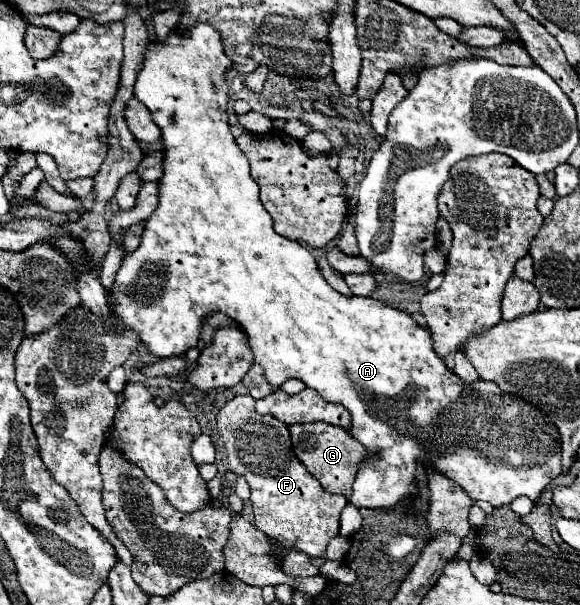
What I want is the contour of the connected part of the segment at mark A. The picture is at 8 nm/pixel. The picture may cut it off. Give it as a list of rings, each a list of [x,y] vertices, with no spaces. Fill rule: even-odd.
[[[196,23],[194,27],[184,29],[184,31],[176,29],[168,35],[166,43],[150,43],[148,45],[144,67],[138,73],[138,79],[134,85],[134,97],[138,101],[142,101],[152,111],[154,121],[162,129],[166,171],[164,171],[164,177],[160,179],[160,203],[144,227],[138,249],[134,253],[126,253],[122,257],[122,265],[116,273],[116,281],[114,281],[112,291],[110,291],[112,301],[114,301],[112,313],[118,315],[120,321],[124,323],[124,327],[134,331],[140,337],[140,343],[152,355],[156,355],[160,359],[174,357],[174,355],[186,355],[188,349],[192,349],[200,343],[200,331],[204,325],[204,317],[208,317],[216,311],[222,311],[226,315],[230,313],[230,319],[234,319],[248,333],[254,361],[264,367],[264,377],[268,379],[272,389],[280,389],[282,383],[288,379],[300,379],[306,387],[316,389],[326,401],[342,403],[348,409],[348,413],[352,415],[350,435],[366,447],[366,459],[358,467],[356,481],[354,481],[352,495],[350,495],[350,503],[354,507],[366,507],[366,509],[388,509],[388,507],[398,507],[398,505],[410,507],[412,499],[416,497],[416,465],[418,463],[422,463],[424,467],[430,467],[432,471],[438,471],[444,477],[448,475],[448,479],[454,481],[456,485],[460,485],[472,501],[484,499],[492,507],[508,505],[508,503],[512,503],[514,497],[520,497],[520,495],[524,495],[528,499],[540,497],[540,493],[546,489],[546,485],[562,473],[560,433],[548,421],[548,417],[544,413],[540,413],[538,409],[530,411],[530,415],[526,415],[526,401],[512,395],[512,393],[504,393],[492,381],[484,381],[484,379],[478,379],[474,383],[462,381],[458,375],[454,375],[454,371],[448,369],[444,359],[436,355],[434,339],[432,339],[432,333],[428,327],[418,325],[410,313],[400,311],[400,309],[392,309],[380,301],[374,301],[372,297],[356,297],[356,295],[346,297],[342,293],[336,293],[336,289],[332,289],[328,285],[328,281],[322,277],[312,253],[300,241],[292,241],[288,237],[284,239],[284,235],[278,235],[272,229],[272,217],[268,215],[268,211],[262,207],[262,201],[260,201],[260,187],[250,177],[248,159],[240,151],[240,147],[236,145],[236,139],[230,133],[228,113],[226,113],[228,83],[224,77],[224,73],[230,65],[232,65],[232,61],[226,57],[224,49],[220,45],[220,33],[216,29],[212,29],[208,23]]]

